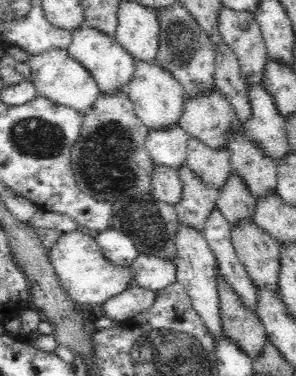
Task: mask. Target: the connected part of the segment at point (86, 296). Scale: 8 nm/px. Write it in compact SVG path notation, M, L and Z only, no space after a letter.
M83 232L62 233L48 251L48 256L61 287L77 304L103 303L129 287L128 283L132 279L130 268L113 265L103 255L97 240Z

